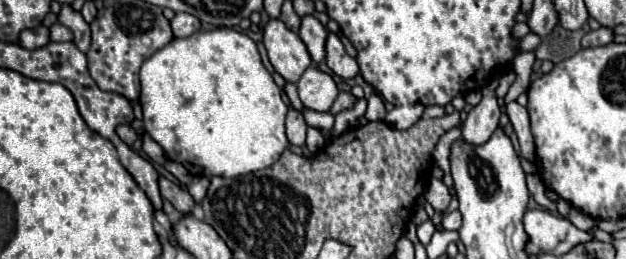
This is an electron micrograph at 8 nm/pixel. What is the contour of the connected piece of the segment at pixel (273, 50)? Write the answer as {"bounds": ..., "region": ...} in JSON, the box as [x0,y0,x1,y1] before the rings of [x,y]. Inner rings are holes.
{"bounds":[262,19,312,83],"region":[[[270,19],[264,25],[262,41],[274,71],[278,71],[286,81],[296,83],[312,65],[312,57],[298,33],[290,31],[280,19]]]}

